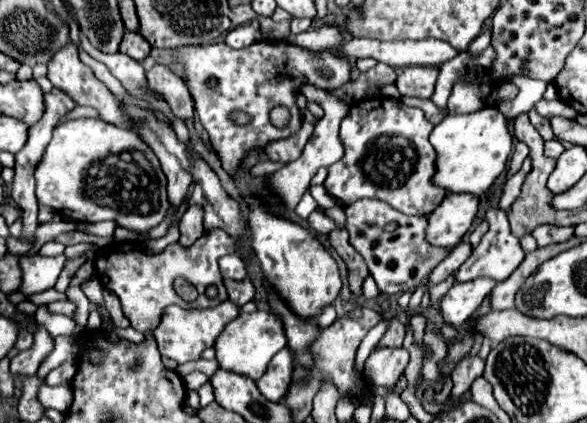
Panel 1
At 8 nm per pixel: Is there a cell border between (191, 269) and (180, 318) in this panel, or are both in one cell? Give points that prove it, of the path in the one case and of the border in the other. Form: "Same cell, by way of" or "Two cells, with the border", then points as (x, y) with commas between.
Two cells, with the border (153, 334), (161, 323), (164, 309), (170, 305), (177, 305), (187, 310), (202, 310), (217, 307), (224, 301), (229, 300)

